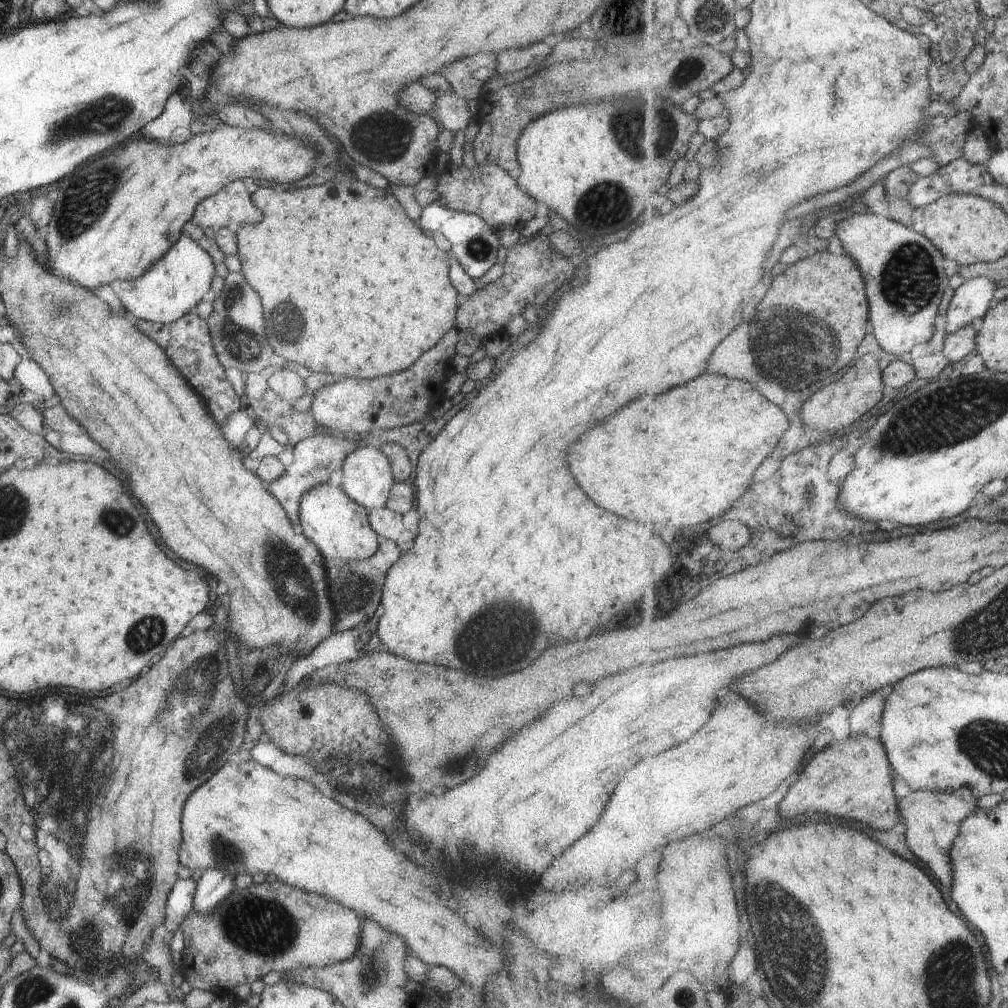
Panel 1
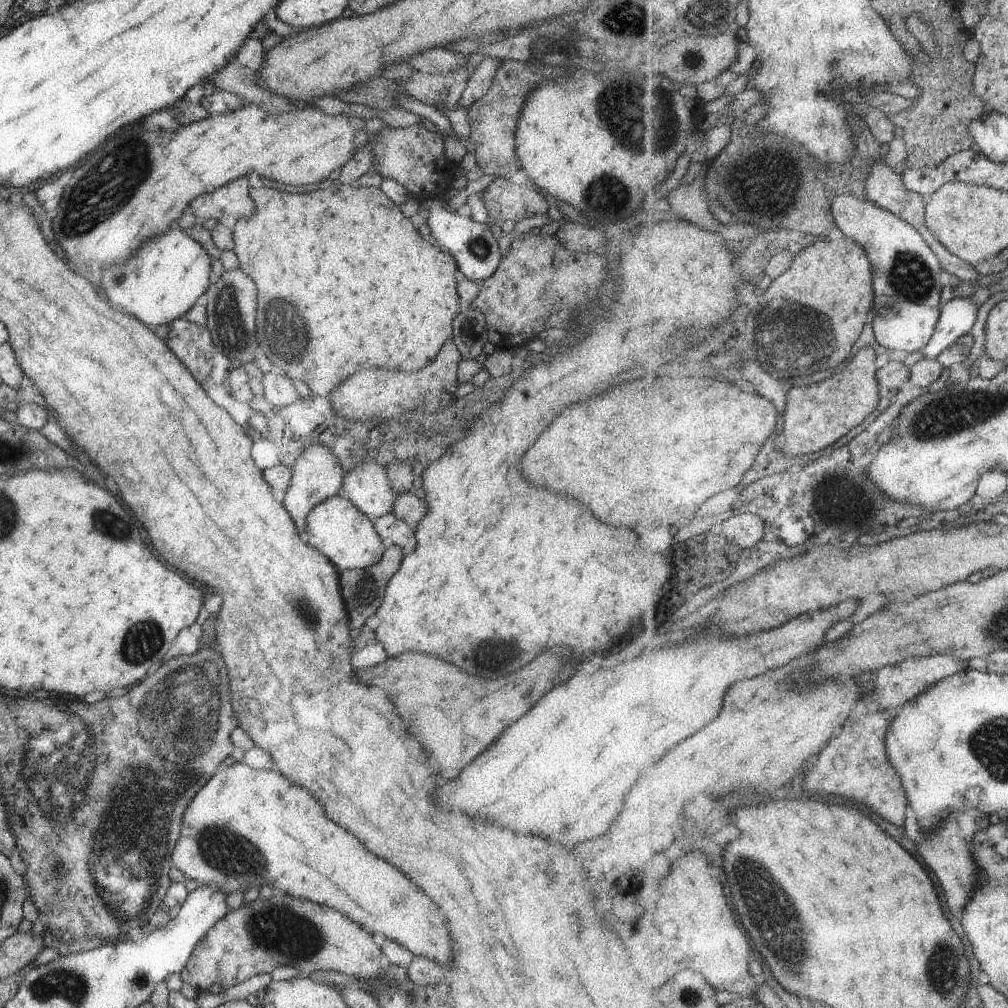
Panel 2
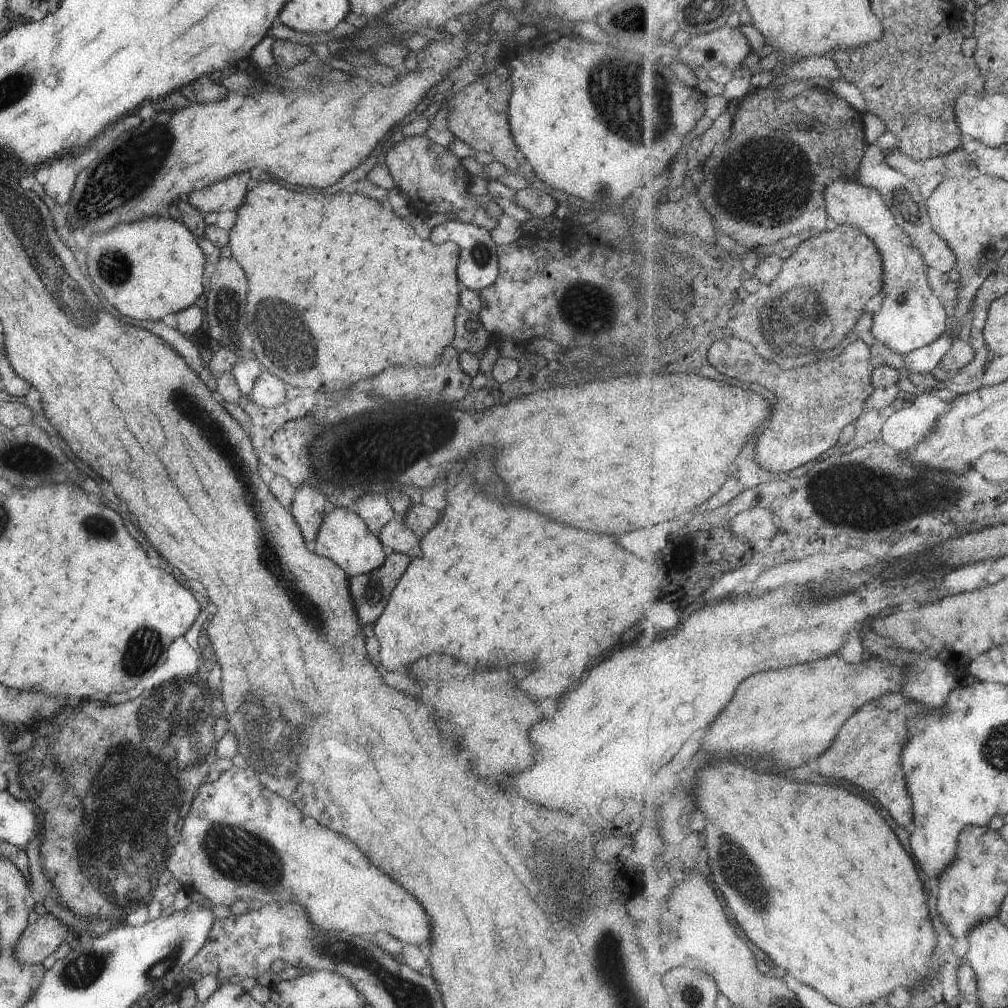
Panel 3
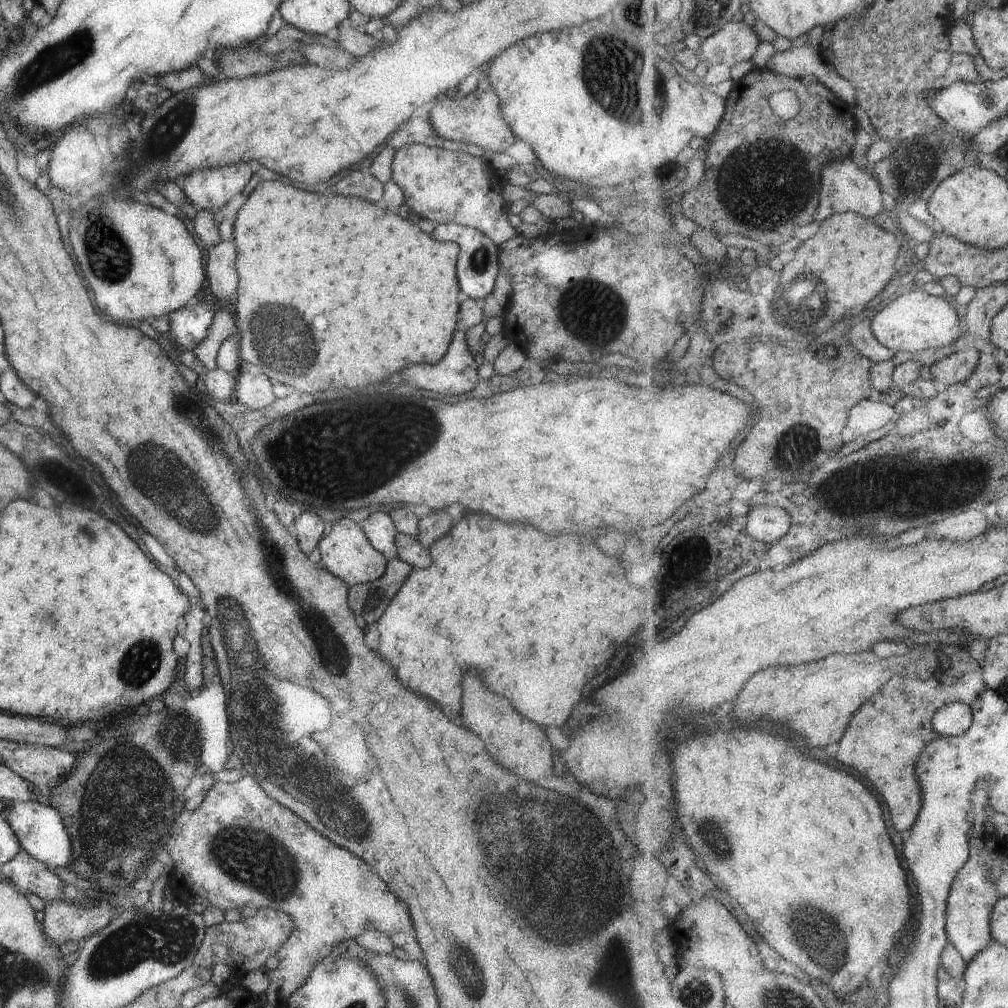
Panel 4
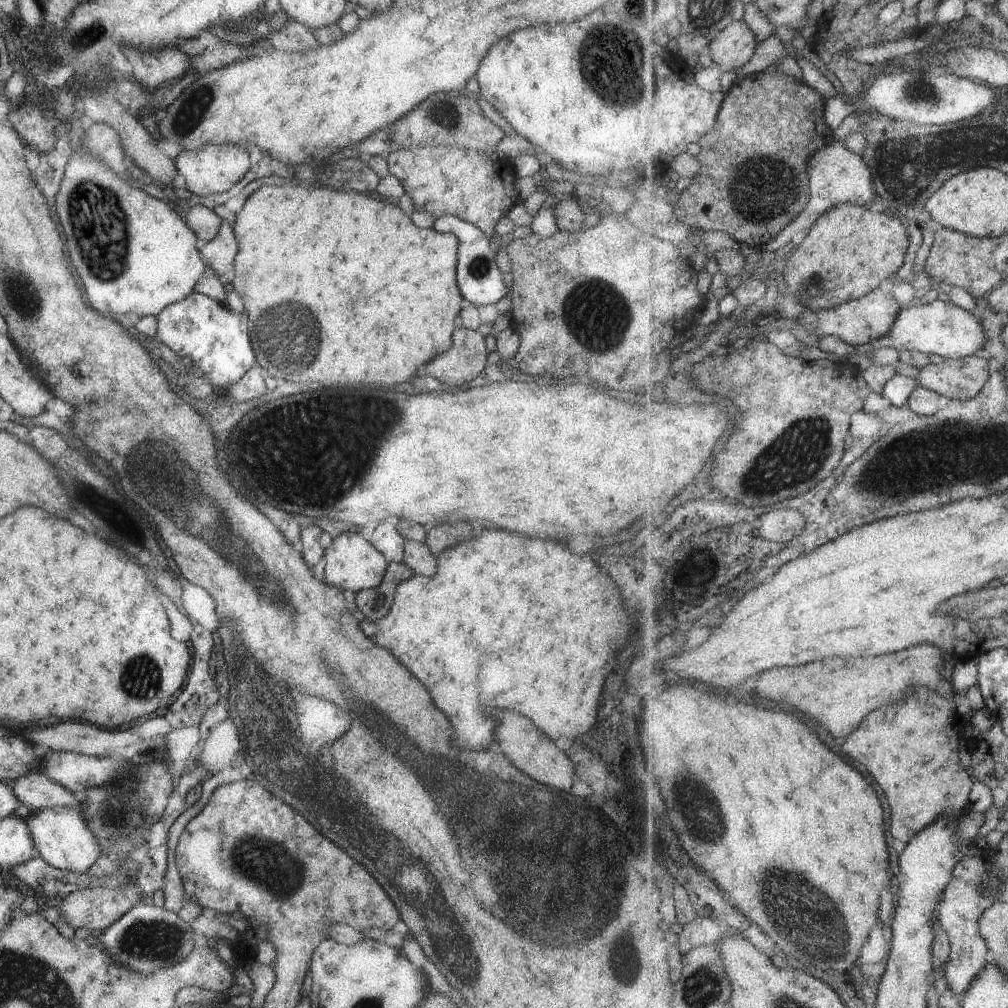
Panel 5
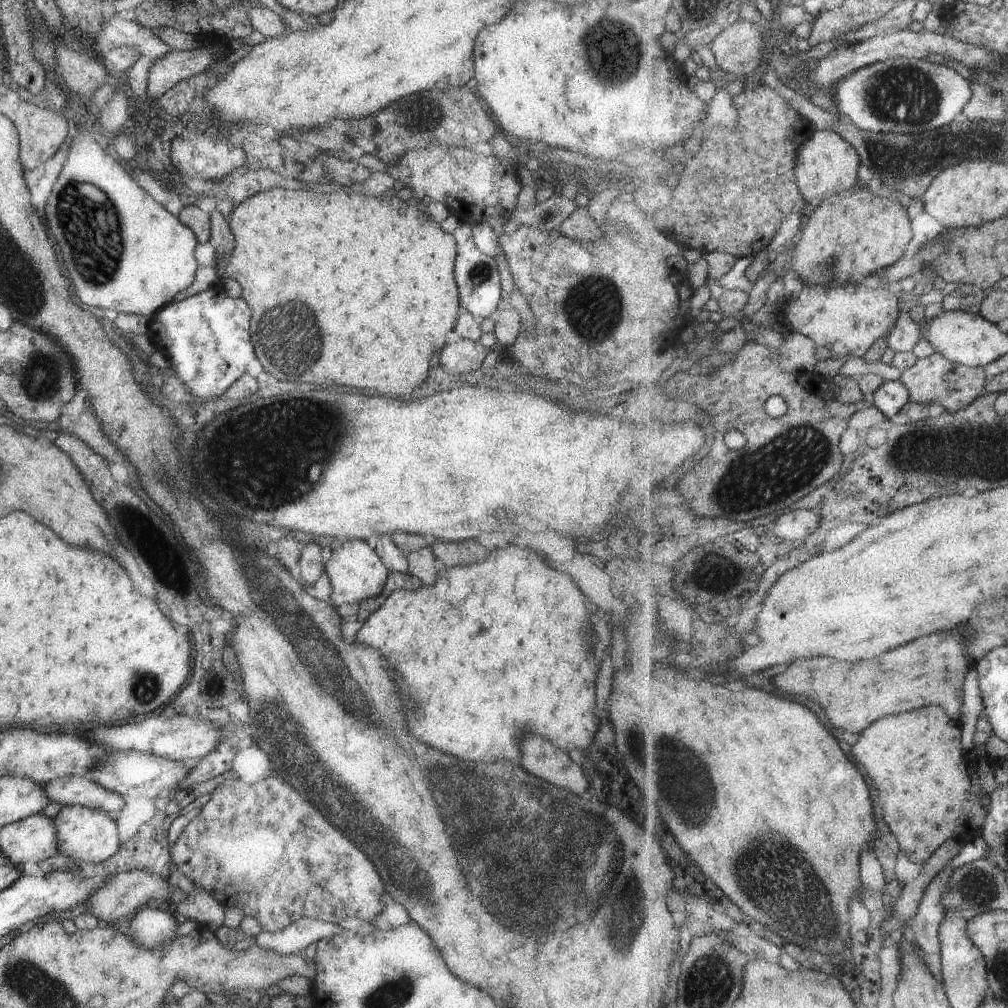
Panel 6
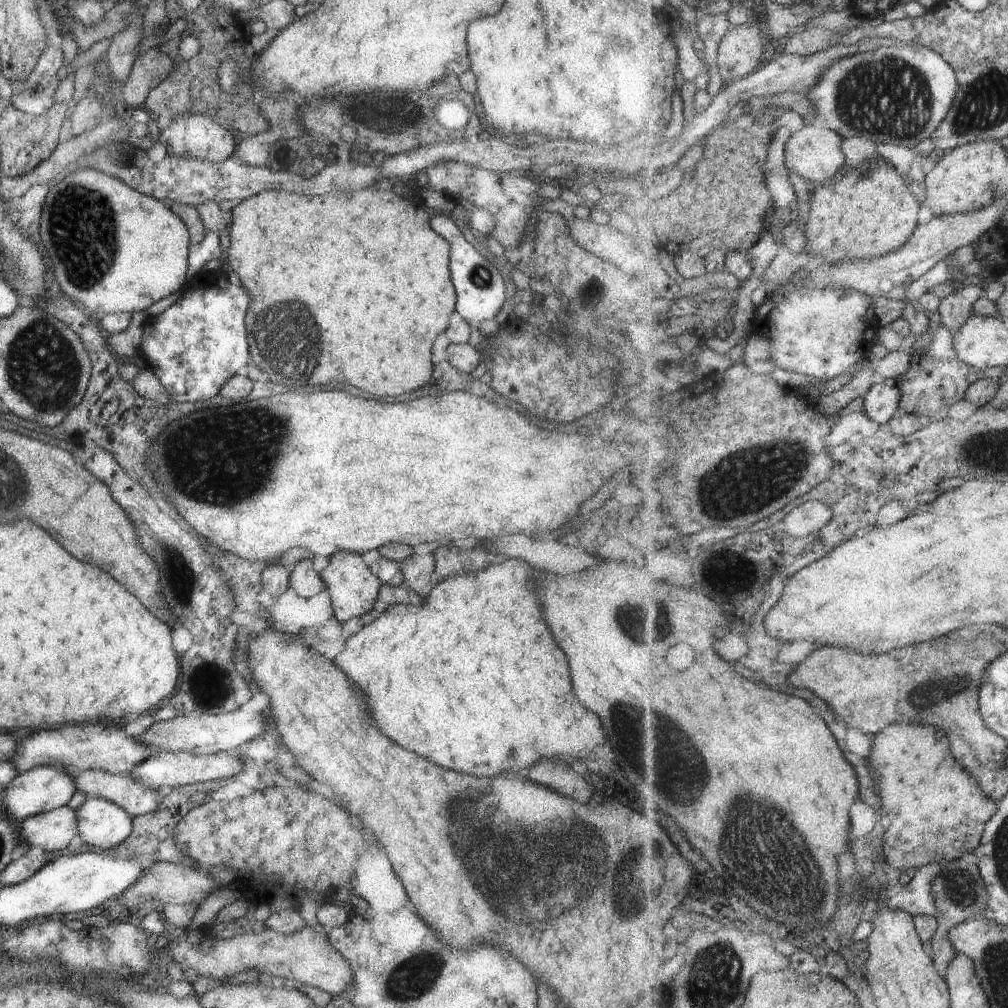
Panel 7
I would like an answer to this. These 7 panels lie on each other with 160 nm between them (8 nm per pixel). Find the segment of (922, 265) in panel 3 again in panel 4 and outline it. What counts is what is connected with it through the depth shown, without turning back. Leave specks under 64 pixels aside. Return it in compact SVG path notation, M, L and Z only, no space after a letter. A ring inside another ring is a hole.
M837 158L822 170L822 192L820 199L819 216L817 220L827 220L840 212L860 214L867 219L875 218L884 211L883 188L877 178L869 172L859 168L851 158ZM909 291L885 305L870 320L870 325L877 340L896 353L943 348L957 343L957 338L963 335L960 316L953 306L951 297L938 297L925 291Z

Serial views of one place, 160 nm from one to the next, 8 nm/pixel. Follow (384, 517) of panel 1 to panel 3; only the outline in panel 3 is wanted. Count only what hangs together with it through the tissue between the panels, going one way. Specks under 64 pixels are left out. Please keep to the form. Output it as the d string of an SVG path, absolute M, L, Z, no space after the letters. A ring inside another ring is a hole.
M398 518L386 522L376 535L383 546L396 553L406 554L410 559L421 552L419 539Z

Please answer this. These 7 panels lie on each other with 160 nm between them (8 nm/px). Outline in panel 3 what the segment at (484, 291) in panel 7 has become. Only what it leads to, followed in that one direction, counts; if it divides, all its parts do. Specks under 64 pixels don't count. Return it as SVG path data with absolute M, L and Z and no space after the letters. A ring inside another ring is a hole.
M446 221L434 226L428 239L436 245L453 243L459 247L458 263L456 264L456 277L459 286L465 289L480 291L493 284L498 275L497 245L493 242L486 228L463 221Z

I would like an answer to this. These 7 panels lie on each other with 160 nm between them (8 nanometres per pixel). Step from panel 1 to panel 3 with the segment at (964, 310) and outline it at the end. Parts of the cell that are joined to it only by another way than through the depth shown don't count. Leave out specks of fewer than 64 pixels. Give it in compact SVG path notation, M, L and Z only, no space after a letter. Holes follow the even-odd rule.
M951 314L948 318L948 329L933 344L914 350L906 355L906 366L909 372L927 374L939 367L943 357L951 350L955 342Z

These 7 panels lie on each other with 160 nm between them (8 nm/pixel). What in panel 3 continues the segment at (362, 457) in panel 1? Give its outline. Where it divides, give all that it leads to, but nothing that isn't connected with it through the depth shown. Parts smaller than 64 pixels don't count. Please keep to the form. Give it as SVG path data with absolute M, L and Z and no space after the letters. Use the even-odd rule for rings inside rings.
M373 491L359 496L353 502L353 511L361 517L367 528L375 534L386 522L397 518L397 514L391 508L386 495Z

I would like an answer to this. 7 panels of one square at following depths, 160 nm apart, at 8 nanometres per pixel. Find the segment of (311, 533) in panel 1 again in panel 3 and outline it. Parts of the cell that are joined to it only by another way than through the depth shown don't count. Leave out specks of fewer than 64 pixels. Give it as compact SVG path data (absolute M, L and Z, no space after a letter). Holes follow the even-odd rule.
M333 507L323 515L310 549L319 556L332 560L347 577L379 568L386 557L378 536L372 533L361 517L346 507Z

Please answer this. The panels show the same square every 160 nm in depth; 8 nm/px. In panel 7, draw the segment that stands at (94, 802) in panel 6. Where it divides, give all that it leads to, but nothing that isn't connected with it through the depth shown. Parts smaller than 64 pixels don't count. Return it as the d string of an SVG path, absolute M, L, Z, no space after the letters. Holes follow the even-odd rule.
M87 769L72 778L76 791L86 798L106 800L122 808L130 817L153 812L158 807L156 791L133 780L128 774L112 775Z

